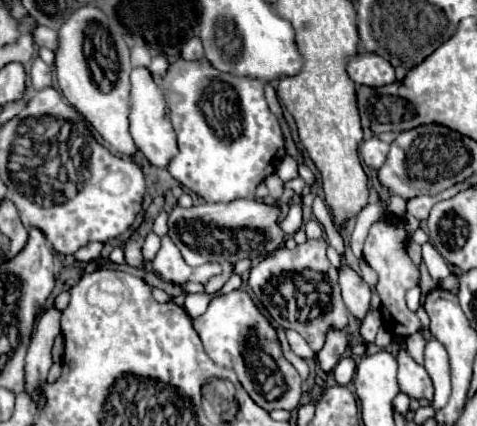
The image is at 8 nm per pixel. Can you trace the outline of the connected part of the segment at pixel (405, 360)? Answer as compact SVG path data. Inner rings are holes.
M392 336L392 340L398 344L398 354L396 354L396 360L398 360L398 384L400 384L400 390L406 392L410 398L424 398L428 402L432 402L434 398L434 386L432 386L432 380L426 372L426 368L422 364L418 364L410 352L404 348L404 338L398 338L398 336Z

